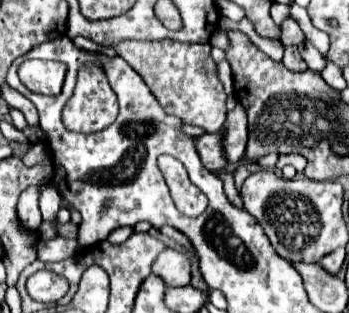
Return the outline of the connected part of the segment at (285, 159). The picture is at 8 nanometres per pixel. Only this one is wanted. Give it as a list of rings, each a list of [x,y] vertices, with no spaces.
[[[298,153],[282,154],[279,155],[279,161],[277,161],[277,167],[283,169],[285,165],[293,165],[299,173],[305,169],[305,159]]]

